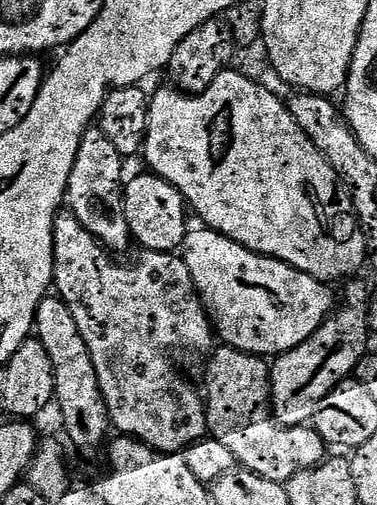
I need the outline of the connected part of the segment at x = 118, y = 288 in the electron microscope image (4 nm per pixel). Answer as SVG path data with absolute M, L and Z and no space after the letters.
M64 216L56 226L54 289L60 292L57 294L74 315L74 323L78 323L78 331L90 351L100 390L108 404L108 414L121 434L134 437L159 453L183 454L183 449L209 436L205 398L197 386L196 390L180 374L172 358L183 349L207 354L213 348L212 318L196 289L194 275L190 275L190 267L186 267L183 256L176 253L144 251L137 265L119 265L116 262L119 260L82 227L77 217Z

